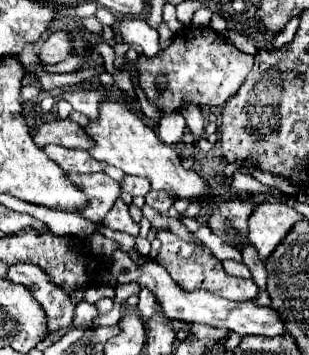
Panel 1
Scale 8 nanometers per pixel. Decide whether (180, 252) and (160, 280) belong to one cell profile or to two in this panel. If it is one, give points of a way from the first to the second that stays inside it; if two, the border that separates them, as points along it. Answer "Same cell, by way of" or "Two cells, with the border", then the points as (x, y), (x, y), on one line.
Two cells, with the border (157, 259), (184, 291), (192, 292), (205, 289), (214, 295), (224, 297), (224, 299), (243, 302)

